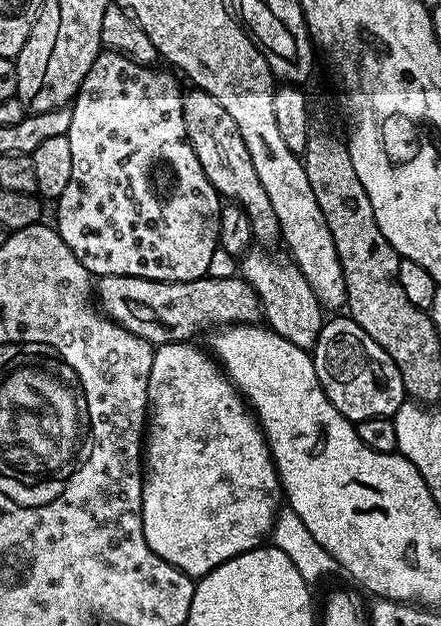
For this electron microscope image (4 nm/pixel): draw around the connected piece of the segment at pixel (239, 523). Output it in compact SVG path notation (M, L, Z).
M188 340L155 346L153 368L149 372L148 412L143 448L143 531L149 548L153 548L157 556L173 564L181 573L189 574L192 579L198 580L230 558L264 545L265 539L271 533L271 527L275 524L275 516L281 509L281 487L275 461L271 459L271 449L267 447L267 440L263 437L254 413L249 409L243 395L231 383L231 379L224 374L222 365L204 347L203 351L201 347L194 346L195 344Z

